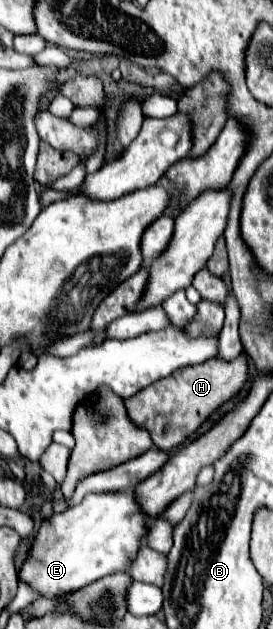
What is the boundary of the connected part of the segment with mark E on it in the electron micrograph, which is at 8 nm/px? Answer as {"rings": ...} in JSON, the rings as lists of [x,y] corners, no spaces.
{"rings":[[[128,487],[124,491],[110,491],[110,493],[90,493],[82,499],[80,505],[68,507],[64,513],[56,513],[52,515],[50,521],[44,521],[40,525],[40,531],[30,549],[30,559],[22,565],[18,575],[22,581],[38,589],[44,597],[54,597],[58,593],[74,591],[102,577],[114,573],[126,573],[132,561],[136,559],[144,537],[146,537],[146,515],[136,501],[134,487]]]}

